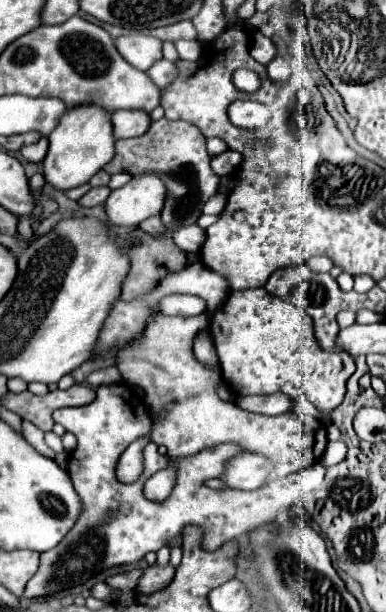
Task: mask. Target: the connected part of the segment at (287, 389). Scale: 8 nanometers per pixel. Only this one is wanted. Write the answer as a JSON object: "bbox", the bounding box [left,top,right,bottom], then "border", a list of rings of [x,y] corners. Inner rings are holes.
{"bbox":[209,288,355,424],"border":[[[265,288],[255,290],[231,290],[227,302],[211,316],[209,334],[215,342],[223,380],[231,386],[235,396],[249,396],[249,394],[275,394],[281,392],[291,400],[305,398],[317,406],[323,414],[323,422],[327,424],[331,412],[343,402],[346,384],[349,376],[355,372],[355,362],[349,354],[329,354],[319,348],[313,334],[311,316],[291,302],[271,296]]]}

